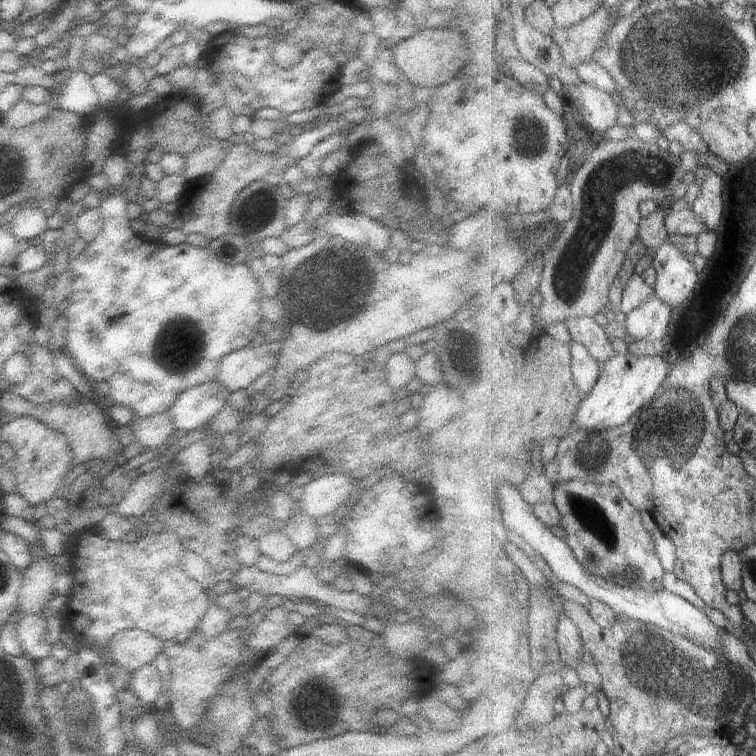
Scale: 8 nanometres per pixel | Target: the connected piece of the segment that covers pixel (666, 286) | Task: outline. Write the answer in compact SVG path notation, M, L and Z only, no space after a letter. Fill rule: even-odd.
M669 242L656 249L652 266L658 272L655 296L674 308L691 296L699 282L699 274L691 258Z

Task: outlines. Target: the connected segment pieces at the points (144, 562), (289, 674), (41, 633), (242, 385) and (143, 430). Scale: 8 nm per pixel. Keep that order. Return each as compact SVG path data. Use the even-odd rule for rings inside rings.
M92 528L77 533L73 552L71 544L66 545L65 552L71 562L67 572L73 582L59 618L79 643L78 650L89 648L103 660L120 714L132 723L145 712L158 714L158 706L139 704L129 686L131 672L117 666L109 656L109 640L117 632L138 629L157 636L163 643L167 640L183 643L198 629L211 600L200 584L181 568L179 556L183 549L181 540L169 530L143 533L143 538L127 543L121 539L105 540Z
M337 620L337 623L347 630L346 643L333 646L309 634L298 636L297 646L268 676L270 687L267 696L270 698L272 709L265 718L270 722L270 731L281 743L278 746L279 751L319 739L328 739L344 732L413 736L418 730L424 729L407 719L400 708L400 704L403 704L403 696L407 696L407 692L417 688L415 680L419 672L413 672L415 664L392 657L384 647L384 638L381 634L370 632L359 623L351 624L344 620ZM379 708L391 708L391 712L396 712L397 719L394 724L383 728L376 723L375 716L379 716Z
M42 614L23 616L17 619L17 640L21 651L31 661L39 662L50 654L52 636L46 628Z
M263 342L259 348L247 346L227 354L219 362L214 380L229 393L247 388L258 376L273 370L279 360L281 346L281 342Z
M163 411L147 418L133 416L129 422L129 430L133 432L134 441L143 446L146 451L152 451L159 448L175 432L171 414Z

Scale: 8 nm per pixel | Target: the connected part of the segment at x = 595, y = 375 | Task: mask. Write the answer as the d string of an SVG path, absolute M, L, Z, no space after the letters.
M572 340L569 345L572 352L574 381L582 390L582 397L585 398L601 374L602 364L595 357L592 357L584 344Z

